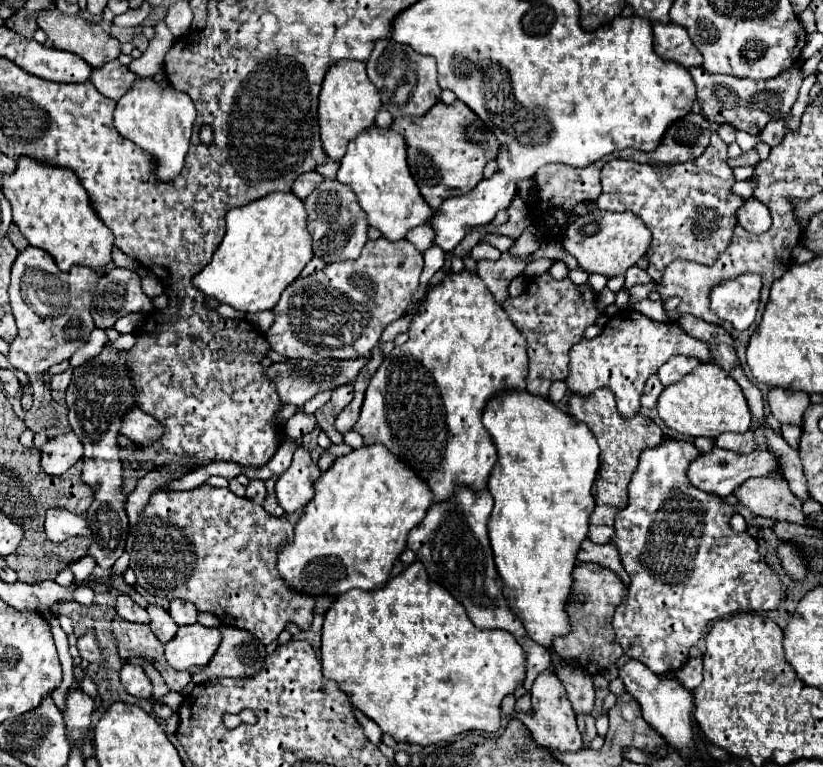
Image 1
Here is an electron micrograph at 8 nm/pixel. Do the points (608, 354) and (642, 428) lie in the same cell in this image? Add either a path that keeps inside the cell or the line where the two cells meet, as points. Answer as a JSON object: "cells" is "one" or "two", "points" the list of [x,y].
{"cells":"two","points":[[573,392],[578,393],[580,396],[590,396],[597,389],[609,388],[615,394],[618,412],[623,417],[630,419],[639,413]]}

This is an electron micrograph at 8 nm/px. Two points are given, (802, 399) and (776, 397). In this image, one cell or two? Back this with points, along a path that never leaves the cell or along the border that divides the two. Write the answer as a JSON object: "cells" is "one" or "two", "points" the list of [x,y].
{"cells":"one","points":[[788,403]]}

